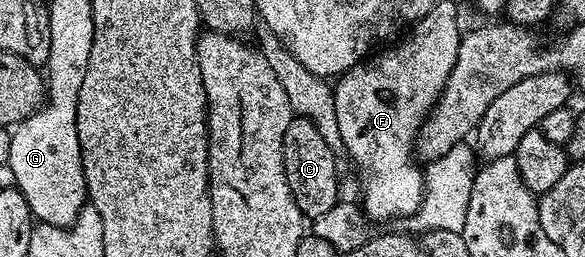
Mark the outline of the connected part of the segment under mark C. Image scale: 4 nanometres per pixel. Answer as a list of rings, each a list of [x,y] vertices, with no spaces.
[[[294,117],[283,133],[282,163],[285,166],[287,185],[291,197],[304,218],[314,221],[327,213],[339,201],[337,195],[337,165],[339,159],[323,141],[322,134],[309,119]]]

